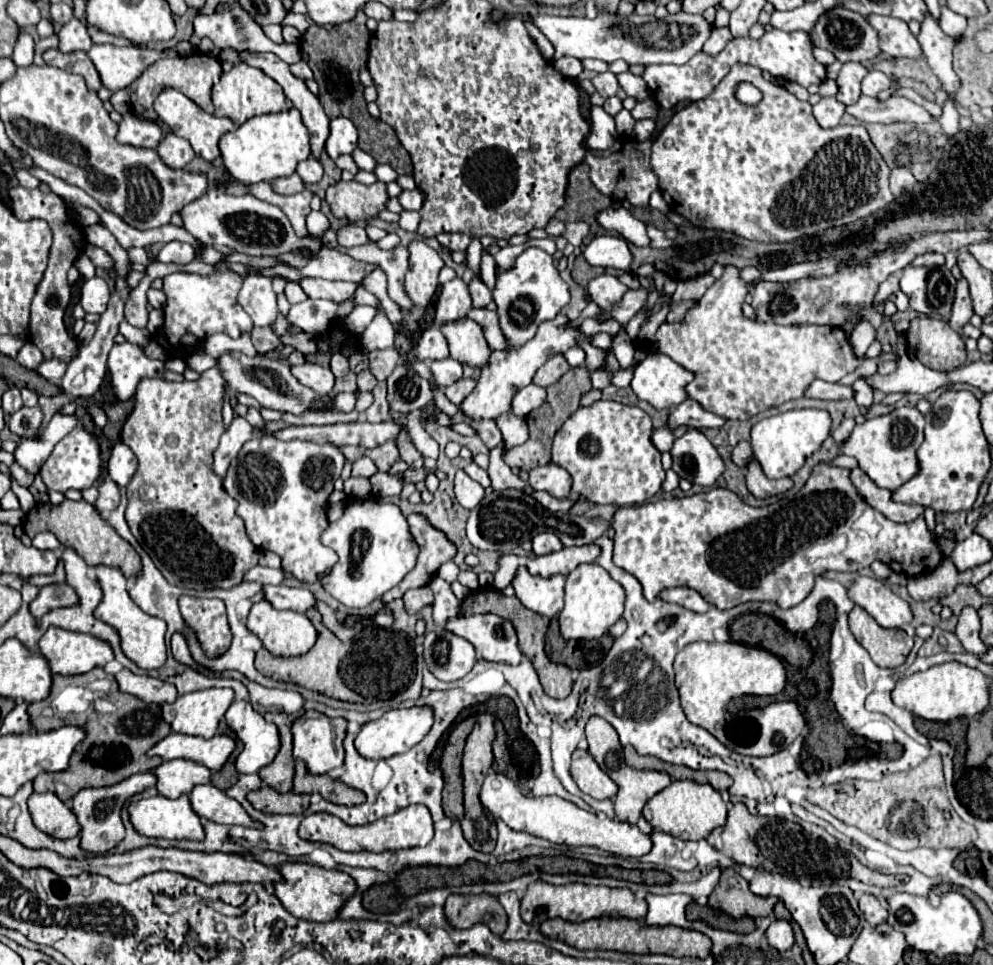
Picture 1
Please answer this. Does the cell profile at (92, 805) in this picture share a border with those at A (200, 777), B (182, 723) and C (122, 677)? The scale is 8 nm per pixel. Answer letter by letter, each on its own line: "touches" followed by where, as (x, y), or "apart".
A: touches (156, 777)
B: apart
C: apart

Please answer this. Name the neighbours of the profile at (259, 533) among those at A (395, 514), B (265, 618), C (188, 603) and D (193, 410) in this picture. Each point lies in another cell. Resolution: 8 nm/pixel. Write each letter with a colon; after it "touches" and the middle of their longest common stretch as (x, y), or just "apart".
A: touches (325, 544)
B: apart
C: apart
D: touches (240, 516)

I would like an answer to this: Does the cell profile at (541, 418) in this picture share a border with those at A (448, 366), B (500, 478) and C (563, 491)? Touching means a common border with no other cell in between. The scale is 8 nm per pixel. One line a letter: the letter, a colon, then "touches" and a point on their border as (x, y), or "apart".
A: apart
B: touches (506, 462)
C: touches (539, 465)

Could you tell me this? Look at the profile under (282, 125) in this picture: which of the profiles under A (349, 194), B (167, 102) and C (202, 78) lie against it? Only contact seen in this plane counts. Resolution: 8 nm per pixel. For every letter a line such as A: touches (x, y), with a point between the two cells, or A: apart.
A: apart
B: touches (220, 139)
C: apart

